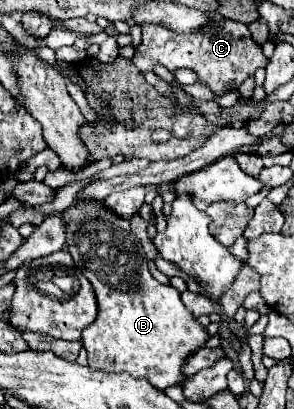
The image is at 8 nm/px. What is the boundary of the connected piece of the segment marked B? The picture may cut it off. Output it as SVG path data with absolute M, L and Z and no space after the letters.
M76 200L70 208L66 208L66 250L74 258L74 264L82 270L82 274L90 280L96 302L98 302L98 318L82 330L82 344L88 352L88 366L94 370L112 370L112 372L128 372L134 378L146 378L154 388L166 390L168 386L182 382L180 366L182 362L204 346L210 338L208 332L194 320L190 310L180 300L180 292L172 286L164 286L154 280L148 270L146 254L138 238L130 236L130 222L118 218L112 210L106 210L102 202L86 202Z

